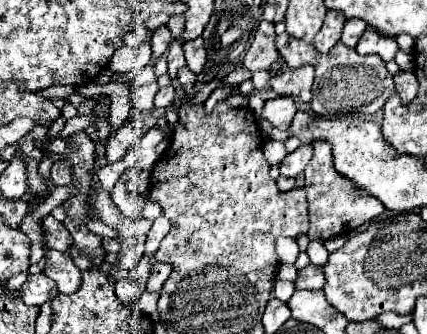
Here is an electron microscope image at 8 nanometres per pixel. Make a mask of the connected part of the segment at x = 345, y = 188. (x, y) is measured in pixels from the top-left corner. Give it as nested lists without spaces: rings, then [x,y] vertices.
[[[313,142],[313,158],[305,168],[305,192],[307,192],[307,204],[309,204],[309,240],[327,240],[333,236],[343,236],[349,230],[359,228],[361,224],[379,218],[385,212],[385,206],[377,202],[377,198],[361,198],[367,196],[363,190],[357,190],[353,182],[345,182],[331,164],[329,158],[329,146],[325,142]]]

